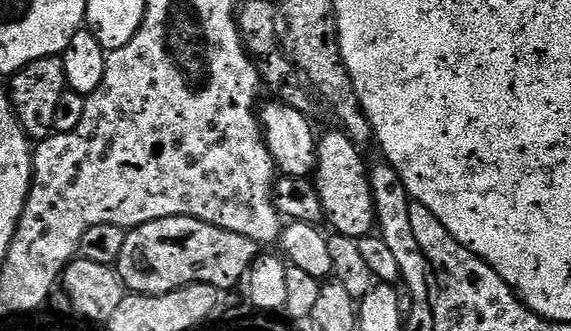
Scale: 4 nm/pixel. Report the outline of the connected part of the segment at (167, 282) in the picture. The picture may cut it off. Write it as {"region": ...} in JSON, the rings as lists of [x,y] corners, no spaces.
{"region":[[[189,216],[162,218],[131,229],[115,264],[125,289],[138,296],[161,296],[188,284],[209,284],[227,290],[241,283],[258,255],[258,246],[242,234],[222,230]]]}

